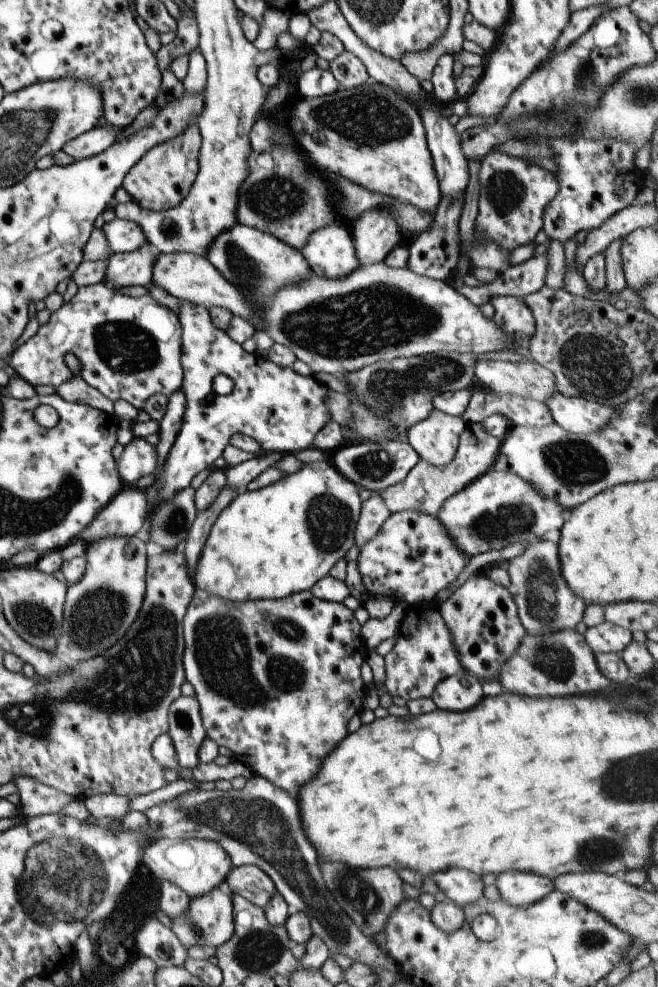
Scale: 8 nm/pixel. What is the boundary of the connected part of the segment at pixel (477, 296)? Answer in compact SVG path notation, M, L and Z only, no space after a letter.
M548 254L533 256L521 264L510 265L499 273L498 278L488 284L480 284L478 287L464 285L460 278L455 276L447 282L458 292L461 292L474 306L482 306L490 302L494 296L525 297L528 294L538 292L545 285L546 268L548 268Z

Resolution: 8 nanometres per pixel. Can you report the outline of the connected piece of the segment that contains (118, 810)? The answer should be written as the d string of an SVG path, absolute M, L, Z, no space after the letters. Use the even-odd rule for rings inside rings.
M90 794L84 799L85 806L96 822L109 823L121 820L130 812L130 801L116 794Z

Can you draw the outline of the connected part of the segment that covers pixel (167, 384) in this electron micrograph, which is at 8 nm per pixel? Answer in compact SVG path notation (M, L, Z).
M104 282L78 288L72 300L66 300L64 306L51 314L46 324L25 344L22 344L10 356L10 367L33 387L47 384L56 388L74 378L74 374L65 361L66 354L74 354L80 362L80 378L102 396L115 401L122 398L132 404L138 411L143 410L144 403L150 396L164 394L168 399L181 388L183 378L182 360L182 326L178 316L168 307L160 306L152 296L146 294L140 298L120 294Z

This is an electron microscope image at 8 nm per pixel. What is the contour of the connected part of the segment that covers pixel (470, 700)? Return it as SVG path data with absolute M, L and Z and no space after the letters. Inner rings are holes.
M460 670L438 683L431 699L440 710L464 712L478 706L484 694L480 681Z

